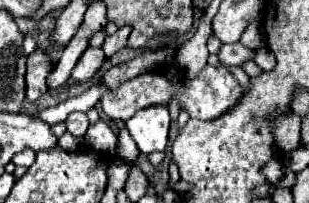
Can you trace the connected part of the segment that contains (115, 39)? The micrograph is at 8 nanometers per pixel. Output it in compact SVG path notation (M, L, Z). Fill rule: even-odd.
M126 25L126 27L118 29L114 35L108 35L108 37L106 37L106 41L104 41L104 45L102 45L106 57L112 57L112 55L118 53L122 47L126 47L126 39L128 39L130 31L132 31L132 27Z

